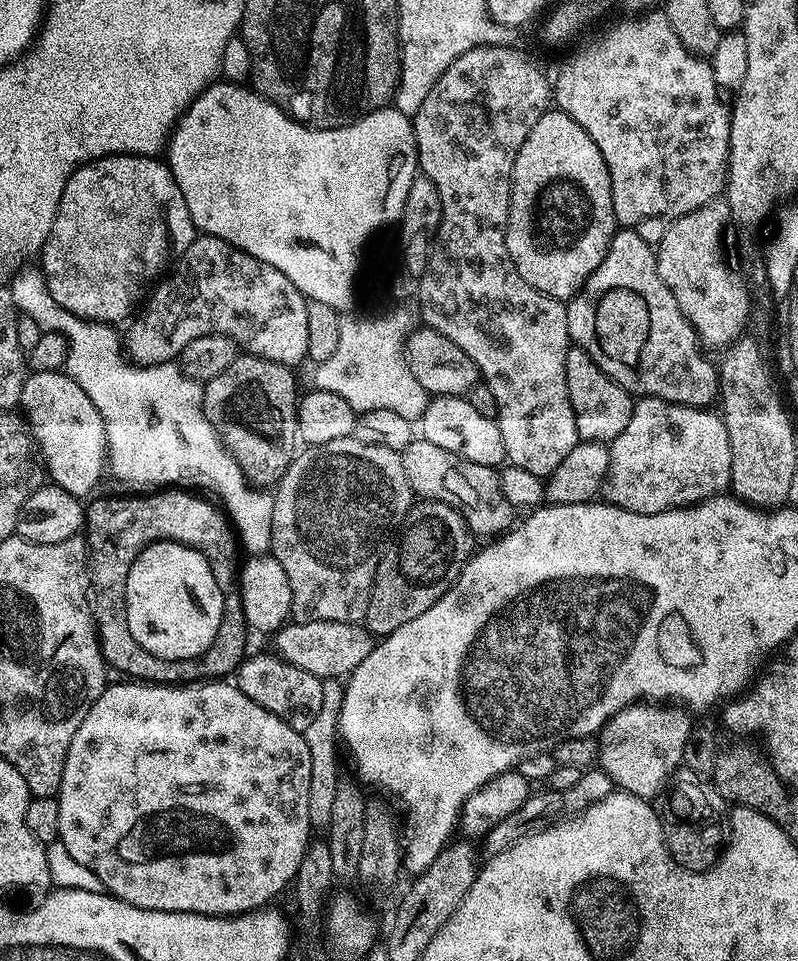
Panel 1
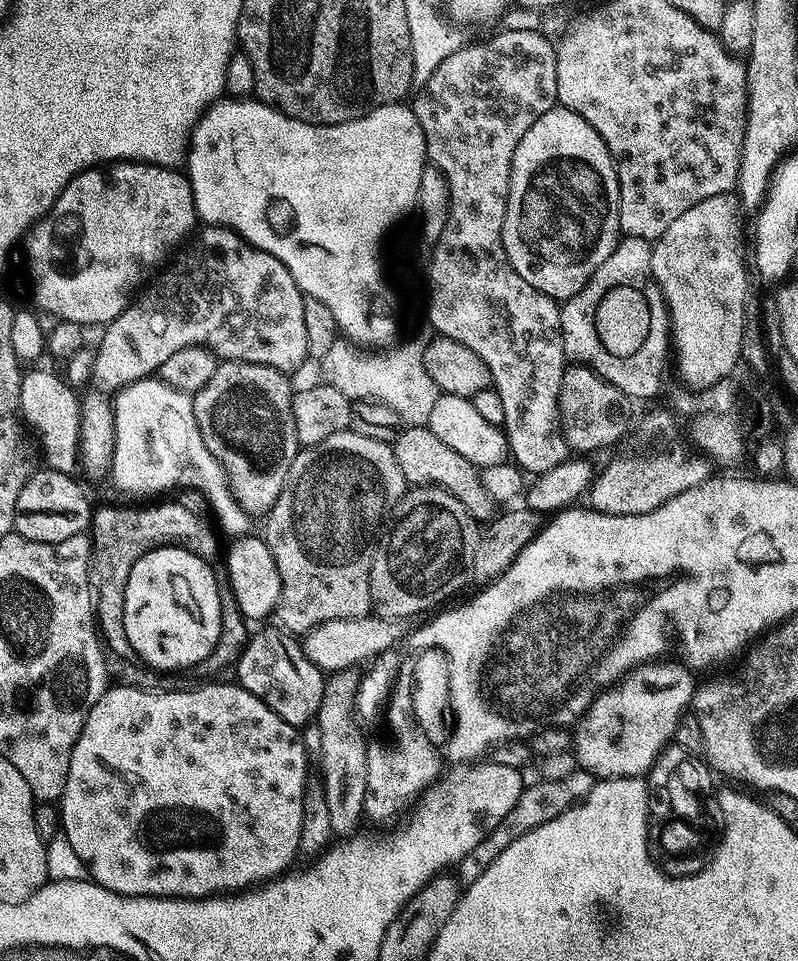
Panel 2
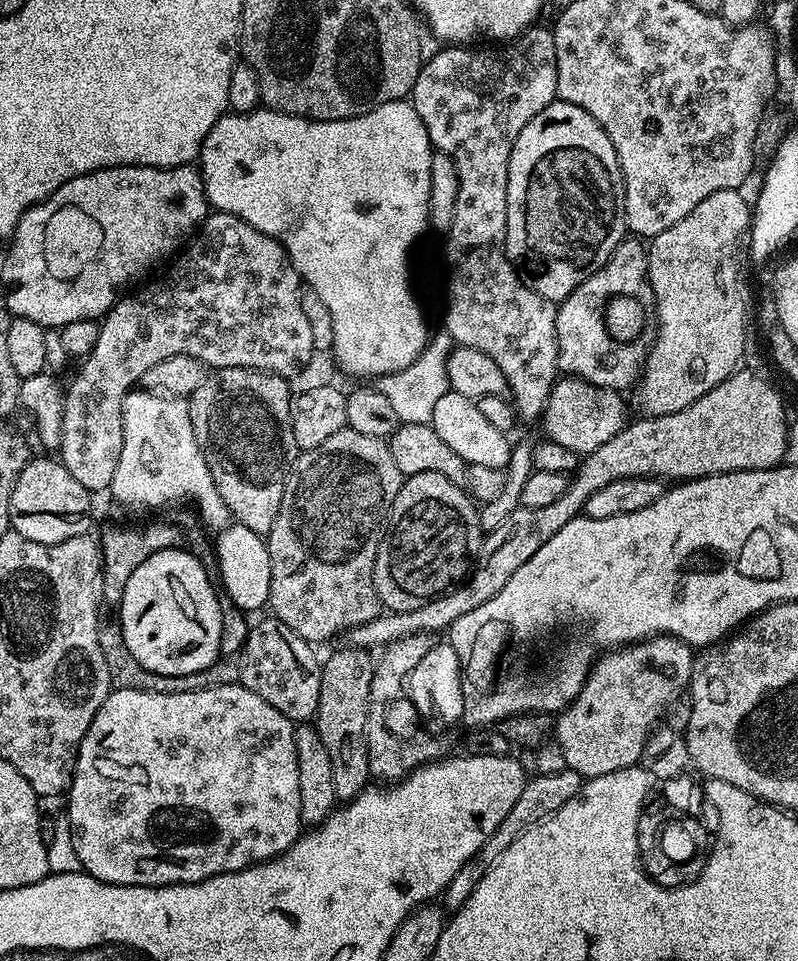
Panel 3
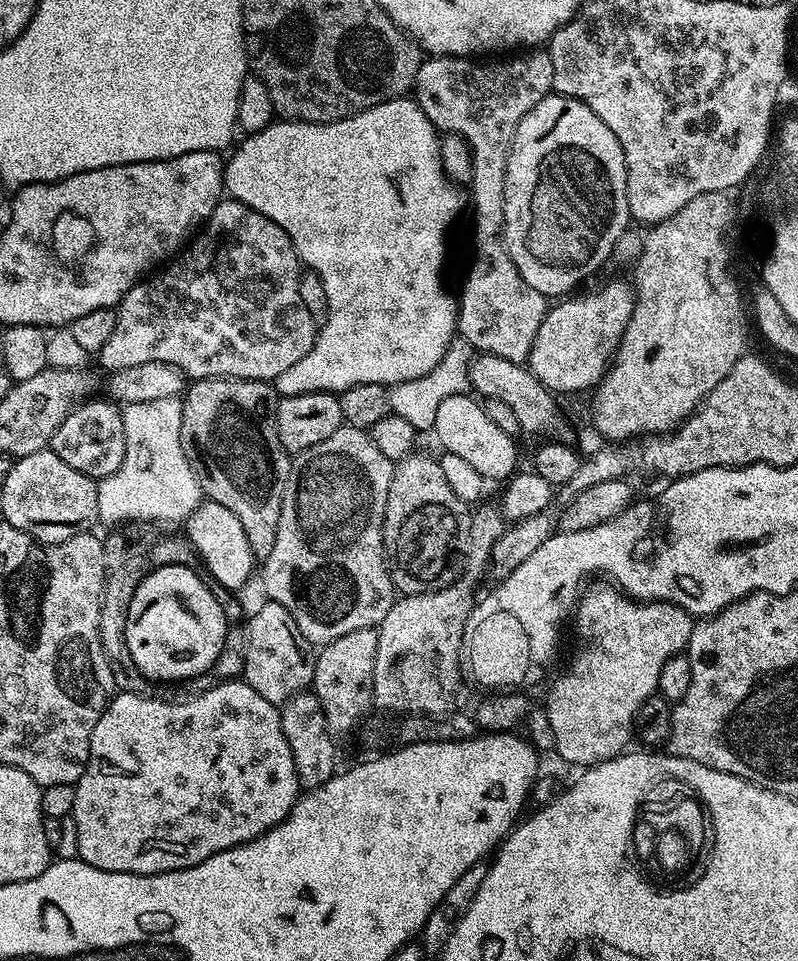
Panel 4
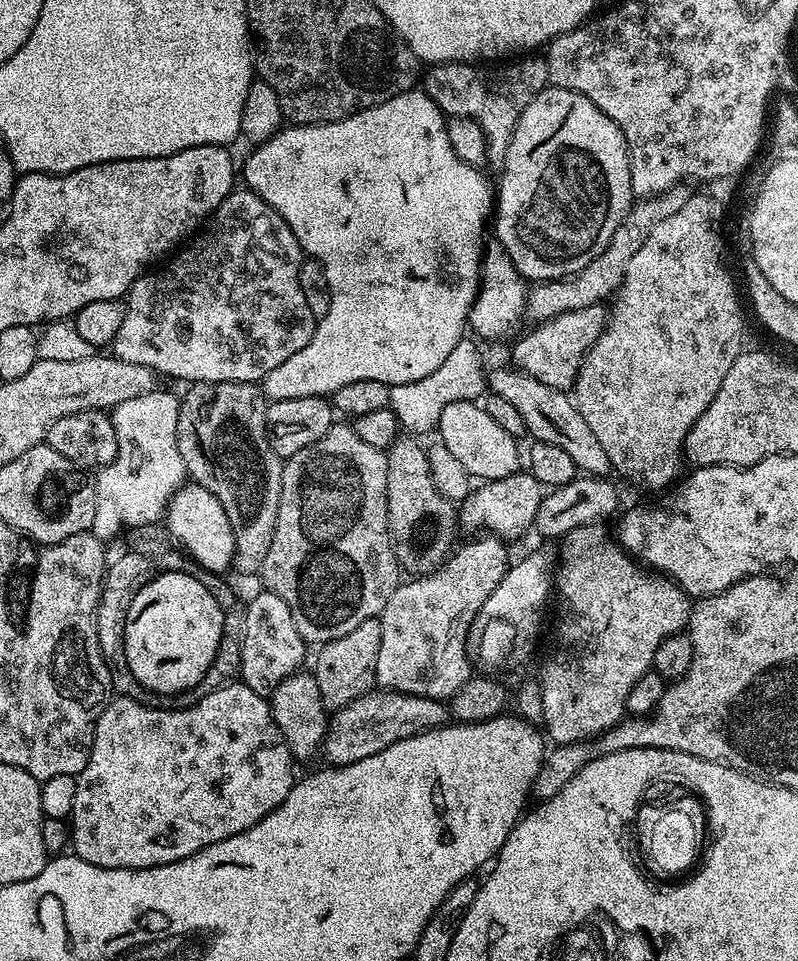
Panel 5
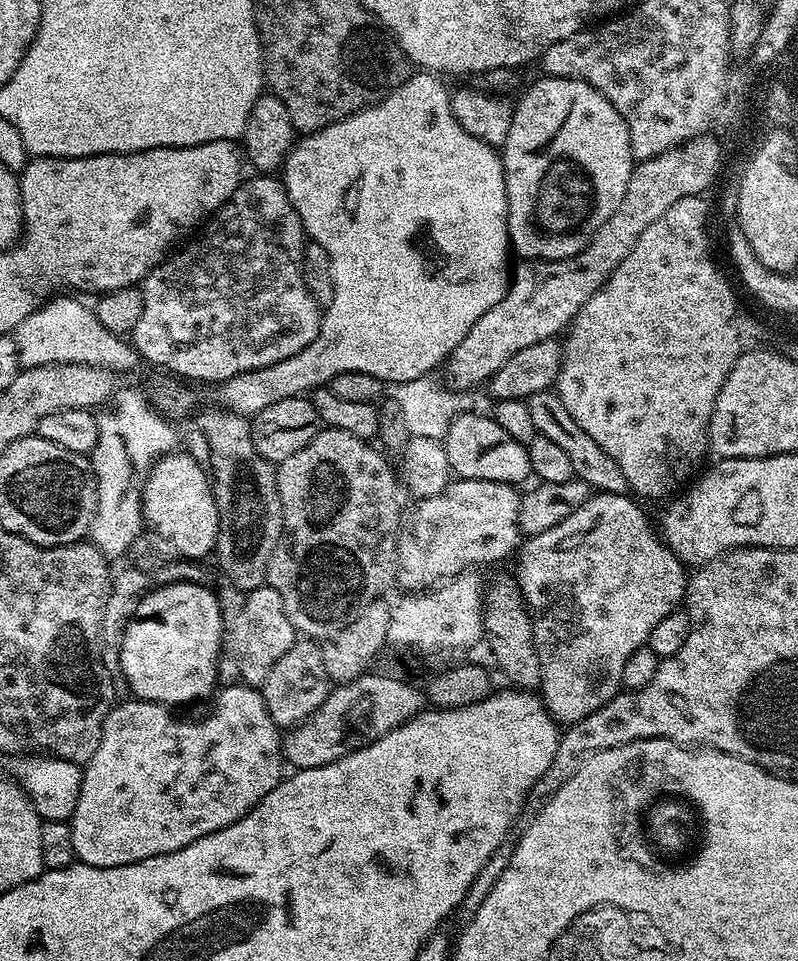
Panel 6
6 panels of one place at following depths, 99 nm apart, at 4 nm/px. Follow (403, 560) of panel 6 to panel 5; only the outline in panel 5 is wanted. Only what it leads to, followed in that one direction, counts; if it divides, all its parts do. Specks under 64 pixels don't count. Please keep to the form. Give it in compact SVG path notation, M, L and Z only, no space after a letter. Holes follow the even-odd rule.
M521 470L506 478L489 480L473 487L471 494L462 501L458 508L458 520L468 528L484 528L491 535L511 542L515 536L531 529L536 523L538 506L546 495L545 489L532 477L531 472Z

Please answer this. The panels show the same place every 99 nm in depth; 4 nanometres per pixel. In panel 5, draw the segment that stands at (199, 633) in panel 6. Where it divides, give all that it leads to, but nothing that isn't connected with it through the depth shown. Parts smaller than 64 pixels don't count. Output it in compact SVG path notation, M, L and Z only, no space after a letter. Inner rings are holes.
M164 570L153 575L148 584L138 590L130 604L125 622L125 656L129 668L138 682L149 693L171 698L180 692L190 691L206 675L215 660L219 639L223 636L225 609L214 602L214 594L202 586L190 574Z

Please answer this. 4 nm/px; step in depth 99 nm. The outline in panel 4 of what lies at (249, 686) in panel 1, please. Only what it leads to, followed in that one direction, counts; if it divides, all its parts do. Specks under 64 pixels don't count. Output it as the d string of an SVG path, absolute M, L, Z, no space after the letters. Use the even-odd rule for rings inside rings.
M268 600L246 620L246 650L244 654L244 671L242 679L249 684L266 702L283 706L287 700L300 692L309 691L314 678L316 661L313 656L314 646L298 630L298 622L290 618L286 606Z

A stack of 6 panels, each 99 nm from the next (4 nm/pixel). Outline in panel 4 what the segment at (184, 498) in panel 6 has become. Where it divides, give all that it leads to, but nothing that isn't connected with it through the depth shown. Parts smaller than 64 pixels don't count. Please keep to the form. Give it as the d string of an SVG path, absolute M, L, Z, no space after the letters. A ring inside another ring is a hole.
M205 499L194 509L186 521L186 536L190 544L198 553L199 559L208 567L207 575L215 583L233 590L240 587L252 576L254 557L250 550L250 542L246 542L246 530L226 506L218 506L218 502Z

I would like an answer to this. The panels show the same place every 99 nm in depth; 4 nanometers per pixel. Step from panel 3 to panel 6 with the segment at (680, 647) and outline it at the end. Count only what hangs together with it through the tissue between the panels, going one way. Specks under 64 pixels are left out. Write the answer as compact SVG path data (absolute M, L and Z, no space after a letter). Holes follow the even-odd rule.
M597 491L595 494L589 495L588 500L582 502L582 506L578 506L568 518L562 518L562 522L558 522L558 526L550 526L550 530L542 530L542 534L527 537L519 545L518 555L515 557L517 560L514 575L520 586L520 592L524 596L524 602L532 614L534 642L540 663L538 692L544 701L545 708L548 709L548 713L552 715L552 719L556 721L557 725L576 724L582 718L586 718L586 714L594 714L594 710L606 706L606 702L610 702L616 697L617 692L622 688L622 666L626 666L630 654L634 654L647 645L650 630L654 630L654 626L658 626L658 622L662 622L662 618L666 618L666 614L675 612L681 607L684 592L688 589L685 565L681 564L677 556L668 549L668 545L654 531L653 525L652 528L648 525L643 510L635 502L637 503L628 494Z

